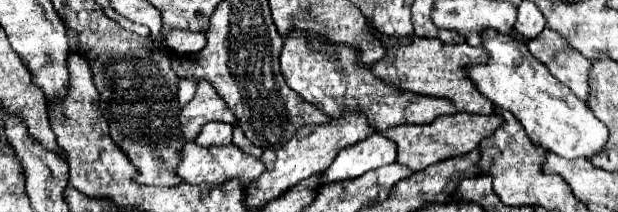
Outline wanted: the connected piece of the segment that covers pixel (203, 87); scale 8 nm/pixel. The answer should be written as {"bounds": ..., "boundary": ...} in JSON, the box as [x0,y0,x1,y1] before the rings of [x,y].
{"bounds":[180,82,236,140],"boundary":[[[198,82],[194,98],[180,112],[184,138],[194,140],[200,134],[200,128],[210,120],[220,120],[228,124],[236,122],[234,112],[228,110],[222,98],[218,98],[218,92],[210,86],[210,82]]]}

